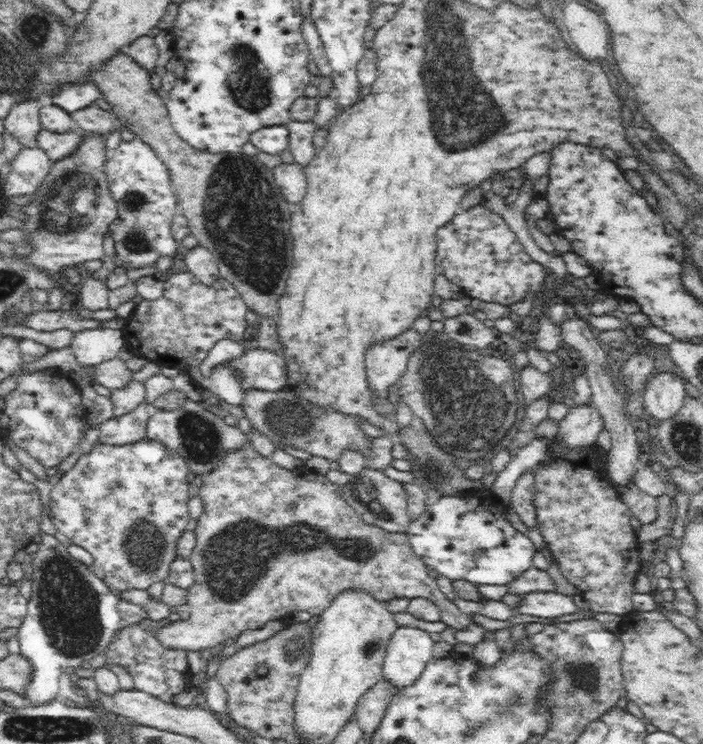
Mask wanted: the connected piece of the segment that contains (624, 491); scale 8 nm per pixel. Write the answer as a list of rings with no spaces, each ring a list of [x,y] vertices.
[[[613,483],[613,488],[620,501],[630,510],[630,513],[639,519],[641,524],[650,524],[658,517],[657,499],[645,494],[636,483]]]

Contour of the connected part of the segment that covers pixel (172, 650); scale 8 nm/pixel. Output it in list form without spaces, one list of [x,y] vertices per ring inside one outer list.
[[[146,617],[137,623],[128,624],[115,634],[113,641],[105,649],[106,666],[120,666],[133,678],[133,689],[159,698],[162,702],[174,700],[182,694],[191,681],[196,678],[188,668],[188,653],[176,647],[167,647],[159,639],[159,630],[166,628],[172,621],[168,617],[152,620]]]

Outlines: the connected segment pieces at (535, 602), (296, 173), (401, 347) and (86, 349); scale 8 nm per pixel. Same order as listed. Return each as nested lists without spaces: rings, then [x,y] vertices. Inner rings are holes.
[[[530,592],[520,595],[521,601],[514,612],[540,616],[542,618],[560,618],[578,612],[578,606],[570,596],[556,592]]]
[[[296,162],[292,164],[281,163],[276,165],[272,171],[276,177],[276,183],[282,188],[282,193],[288,202],[292,206],[300,204],[308,192],[308,177],[305,167]]]
[[[412,328],[399,337],[374,345],[372,350],[368,350],[365,362],[367,379],[375,398],[390,398],[390,388],[400,382],[410,364],[411,354],[422,346],[423,336]]]
[[[97,327],[73,333],[72,352],[77,362],[87,367],[116,359],[126,343],[124,333],[118,329]]]

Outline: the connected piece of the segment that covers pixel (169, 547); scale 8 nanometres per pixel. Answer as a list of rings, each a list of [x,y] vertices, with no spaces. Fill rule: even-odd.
[[[144,440],[135,444],[125,446],[110,446],[94,444],[95,448],[92,452],[87,453],[79,458],[78,462],[70,469],[59,482],[51,489],[51,512],[50,519],[59,530],[60,533],[72,540],[73,544],[81,546],[92,554],[93,570],[97,573],[100,579],[107,583],[107,586],[114,590],[125,591],[133,588],[147,589],[153,583],[166,582],[168,579],[170,563],[177,557],[176,545],[182,533],[186,531],[186,524],[190,520],[190,514],[187,510],[188,486],[188,468],[180,456],[174,451],[166,449],[164,445],[155,442]]]

